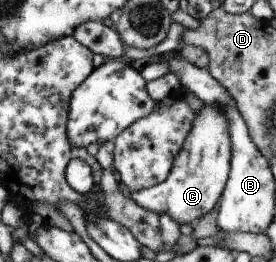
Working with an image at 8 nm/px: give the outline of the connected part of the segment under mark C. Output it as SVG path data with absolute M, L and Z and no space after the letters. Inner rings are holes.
M206 105L199 112L194 128L175 160L167 181L130 196L141 207L149 208L159 215L165 213L183 230L188 230L222 201L222 195L230 178L231 158L229 118L224 114L222 107Z

